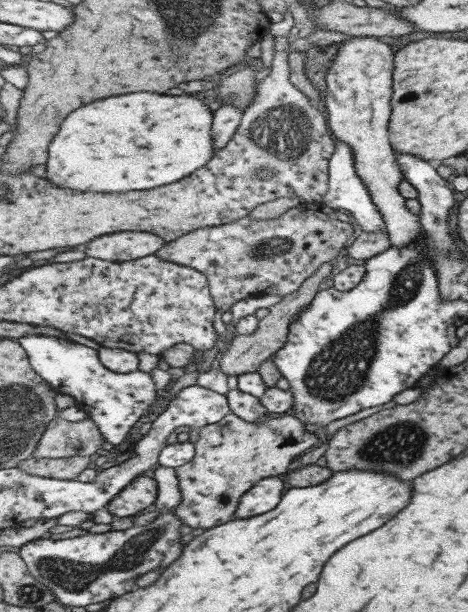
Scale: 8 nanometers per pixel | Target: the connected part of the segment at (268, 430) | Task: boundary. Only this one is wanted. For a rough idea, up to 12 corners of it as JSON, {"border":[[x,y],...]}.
{"border":[[231,412],[176,468],[175,515],[195,533],[321,439],[295,416]]}

